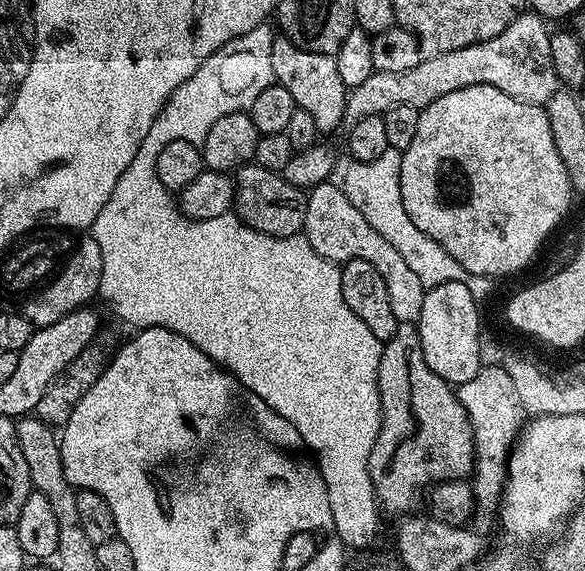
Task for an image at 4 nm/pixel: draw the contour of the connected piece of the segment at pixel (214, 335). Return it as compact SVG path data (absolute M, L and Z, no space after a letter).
M264 23L257 27L253 27L253 31L241 35L229 43L225 43L225 47L221 47L213 55L209 55L209 59L205 59L205 63L201 63L201 67L197 67L197 71L193 71L193 75L189 79L185 79L185 83L181 83L181 87L177 87L177 91L173 91L173 95L167 100L165 107L157 115L153 127L149 127L149 135L145 135L145 139L139 144L139 154L133 159L133 163L129 163L129 167L125 167L125 175L121 175L121 179L117 179L117 187L113 187L113 195L109 195L109 203L105 203L105 207L101 207L101 211L97 211L97 219L93 222L89 230L90 236L97 239L97 247L101 247L101 283L99 284L99 297L102 298L102 300L107 300L108 307L111 308L121 320L128 321L129 324L135 325L134 327L138 327L139 329L161 327L162 329L173 331L185 339L189 339L189 343L193 343L193 347L205 351L205 355L209 355L209 359L213 359L223 370L230 373L240 385L243 385L253 395L260 397L266 405L273 407L273 411L277 411L277 415L289 419L289 423L293 423L293 427L297 427L297 431L301 435L304 446L306 446L306 448L313 454L314 460L319 467L319 474L322 475L323 482L327 484L327 512L329 514L329 525L333 530L334 536L338 537L348 550L354 551L354 549L367 549L374 543L375 536L379 533L379 517L381 518L381 506L375 495L373 479L369 475L369 455L373 451L373 443L379 434L379 426L383 424L383 405L379 401L379 360L383 354L384 342L379 341L377 335L373 335L373 331L369 331L369 327L365 327L365 323L361 323L361 319L357 319L357 315L353 315L353 311L349 311L349 303L345 303L345 295L341 295L340 266L334 261L330 261L321 255L317 255L317 251L313 251L313 247L307 242L306 237L302 235L298 237L274 237L273 235L265 235L261 231L249 227L244 221L239 220L234 212L226 213L225 215L217 215L217 219L191 221L188 217L183 216L183 214L179 212L179 207L176 198L173 196L172 190L166 189L161 183L161 179L157 179L157 155L161 155L161 147L165 143L173 143L173 139L185 139L186 141L201 143L205 139L205 135L209 135L209 127L213 127L213 123L217 123L217 119L221 119L221 115L242 113L250 110L253 99L257 99L257 95L261 95L261 91L265 91L265 87L269 87L273 84L275 81L275 72L273 71L273 43L275 42L276 34L274 32L271 33L269 26L270 24Z

